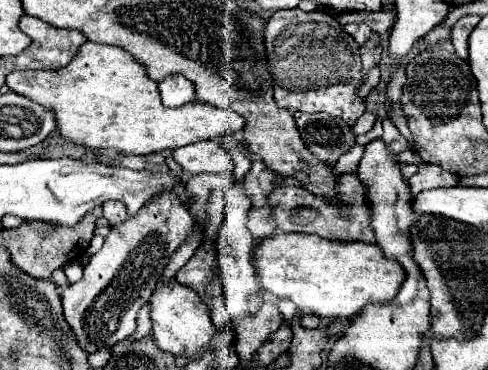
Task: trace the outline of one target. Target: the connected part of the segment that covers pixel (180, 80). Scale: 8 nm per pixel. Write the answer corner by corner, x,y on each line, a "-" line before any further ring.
168,76
158,84
158,88
162,94
162,104
168,108
184,106
196,98
192,82
188,82
184,76

